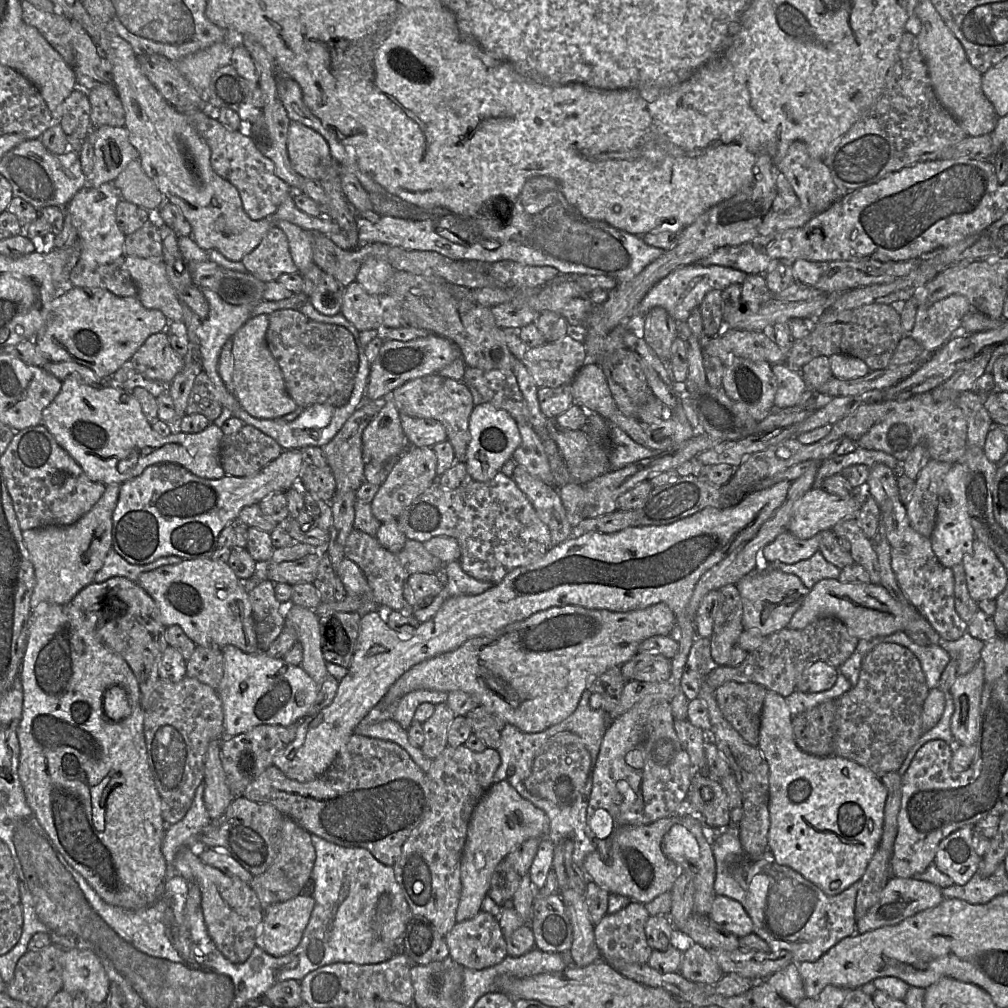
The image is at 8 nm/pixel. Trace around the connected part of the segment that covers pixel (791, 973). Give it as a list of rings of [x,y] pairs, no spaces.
[[[795,962],[770,975],[766,981],[781,997],[794,1006],[798,1006],[806,997],[799,967]]]

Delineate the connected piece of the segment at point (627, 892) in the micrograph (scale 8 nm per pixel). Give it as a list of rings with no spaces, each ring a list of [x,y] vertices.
[[[678,816],[662,818],[648,825],[624,825],[617,827],[609,836],[611,837],[611,847],[608,858],[603,858],[597,849],[585,858],[583,866],[589,880],[593,880],[610,894],[619,894],[628,897],[631,901],[644,906],[660,894],[670,892],[673,884],[683,872],[682,865],[677,864],[672,858],[666,855],[663,849],[664,838],[675,824],[682,825]]]

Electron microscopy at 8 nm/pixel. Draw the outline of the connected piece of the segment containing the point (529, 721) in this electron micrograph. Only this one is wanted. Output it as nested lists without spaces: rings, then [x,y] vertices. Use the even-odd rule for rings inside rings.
[[[665,603],[624,612],[587,609],[577,605],[551,607],[494,633],[471,638],[451,652],[413,666],[390,687],[379,705],[395,707],[401,698],[415,690],[463,691],[506,724],[514,725],[525,733],[542,732],[575,711],[583,692],[598,675],[628,662],[645,639],[655,635],[672,636],[675,627],[675,614]]]

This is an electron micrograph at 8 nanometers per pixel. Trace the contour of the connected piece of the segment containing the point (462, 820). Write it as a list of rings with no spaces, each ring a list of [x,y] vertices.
[[[447,745],[443,750],[443,752],[433,760],[432,766],[427,772],[429,790],[430,790],[430,802],[431,802],[430,811],[427,817],[423,820],[423,822],[412,832],[412,834],[405,841],[405,843],[402,846],[401,855],[393,866],[396,880],[400,885],[400,888],[405,896],[405,899],[407,900],[407,903],[413,915],[422,916],[431,921],[435,926],[435,928],[437,929],[437,931],[443,936],[446,936],[457,922],[456,911],[461,895],[461,859],[467,838],[468,824],[475,806],[477,805],[481,797],[485,794],[485,792],[494,783],[493,776],[496,770],[498,769],[500,763],[501,763],[501,758],[496,749],[487,747],[484,751],[478,753],[470,750],[465,745],[460,745],[458,747],[451,747]]]

